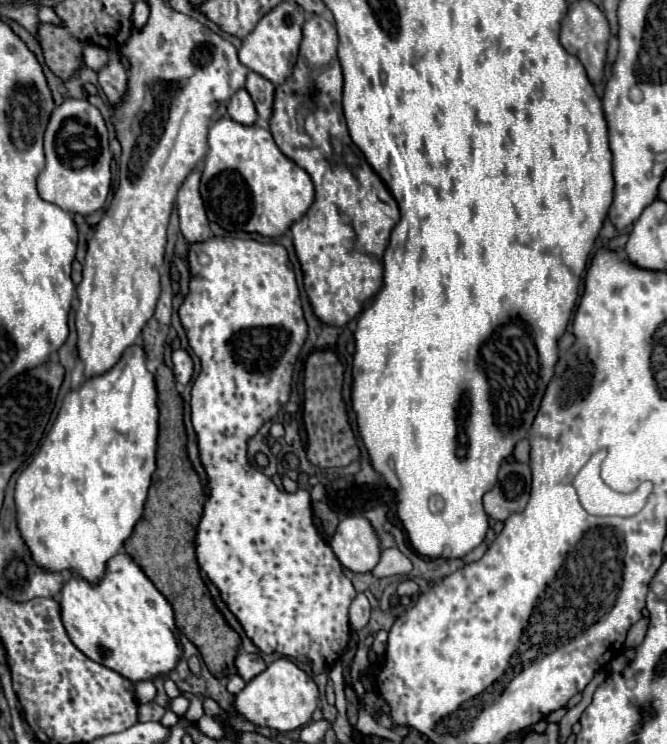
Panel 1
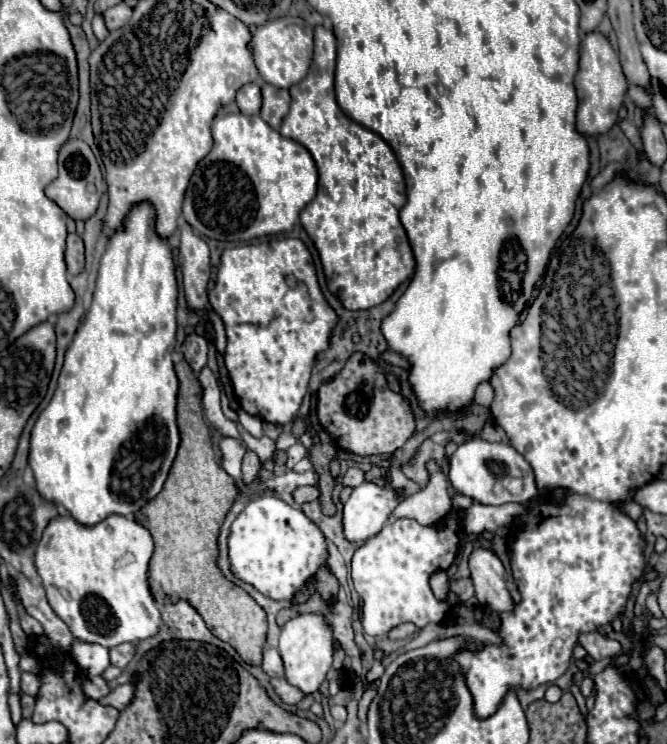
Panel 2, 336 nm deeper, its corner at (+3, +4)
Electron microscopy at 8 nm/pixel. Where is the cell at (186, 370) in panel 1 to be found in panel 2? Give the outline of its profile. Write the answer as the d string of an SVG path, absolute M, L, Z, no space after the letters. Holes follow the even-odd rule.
M190 334L184 344L182 344L182 352L186 362L192 366L192 370L198 374L208 360L208 340L204 336L198 334Z

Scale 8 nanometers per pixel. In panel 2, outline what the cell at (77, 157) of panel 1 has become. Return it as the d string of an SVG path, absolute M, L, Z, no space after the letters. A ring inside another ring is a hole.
M68 140L60 150L58 166L60 166L60 174L54 182L46 186L46 196L54 200L70 218L88 220L90 216L96 214L102 196L102 172L92 150L82 140Z

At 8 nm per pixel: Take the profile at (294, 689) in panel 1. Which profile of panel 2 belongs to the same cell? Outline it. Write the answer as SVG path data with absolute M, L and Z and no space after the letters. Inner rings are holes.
M316 612L298 614L282 626L278 650L284 660L288 682L298 686L304 694L312 694L320 688L322 680L326 678L326 672L332 666L332 654L334 654L332 626L326 622L322 614L316 614Z

